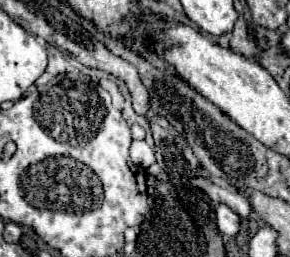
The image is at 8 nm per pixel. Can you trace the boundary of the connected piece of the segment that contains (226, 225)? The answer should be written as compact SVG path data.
M219 204L217 206L217 228L219 232L229 238L229 236L235 236L239 232L239 226L241 226L241 218L225 204Z

